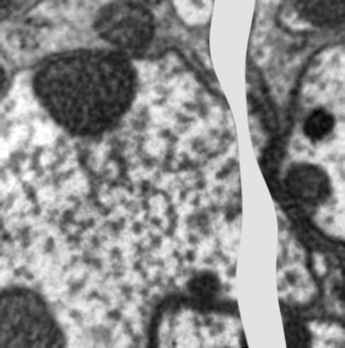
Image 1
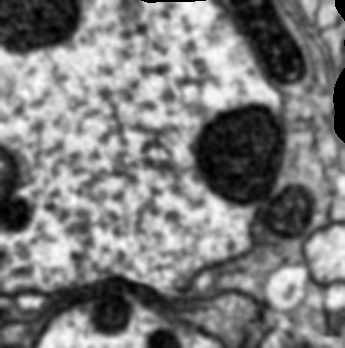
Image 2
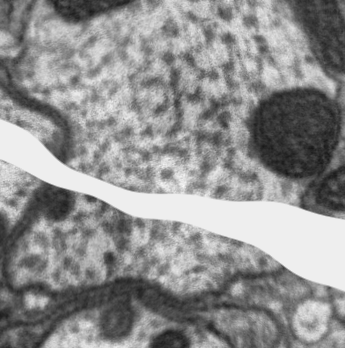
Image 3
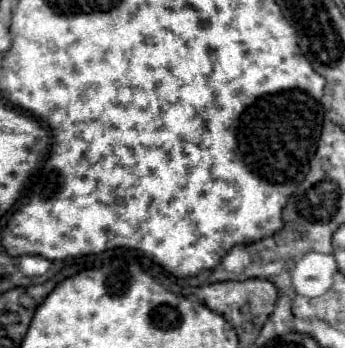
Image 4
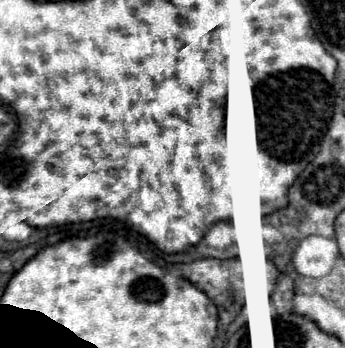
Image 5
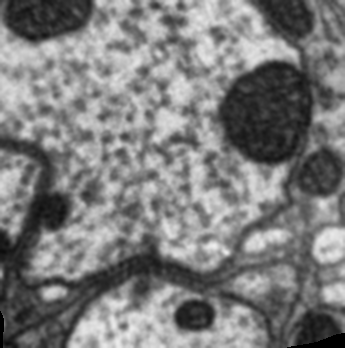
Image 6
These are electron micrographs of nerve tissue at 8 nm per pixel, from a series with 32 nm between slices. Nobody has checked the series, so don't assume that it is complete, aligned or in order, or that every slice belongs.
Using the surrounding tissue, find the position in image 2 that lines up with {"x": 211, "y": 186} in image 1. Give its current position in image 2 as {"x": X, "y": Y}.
{"x": 111, "y": 242}

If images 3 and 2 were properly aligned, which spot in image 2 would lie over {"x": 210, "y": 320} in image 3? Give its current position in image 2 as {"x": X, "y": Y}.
{"x": 200, "y": 323}

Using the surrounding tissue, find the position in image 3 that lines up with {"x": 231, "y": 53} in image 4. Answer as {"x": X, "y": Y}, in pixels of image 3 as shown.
{"x": 249, "y": 47}

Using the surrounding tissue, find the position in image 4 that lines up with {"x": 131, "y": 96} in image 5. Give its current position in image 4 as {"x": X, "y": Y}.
{"x": 160, "y": 103}

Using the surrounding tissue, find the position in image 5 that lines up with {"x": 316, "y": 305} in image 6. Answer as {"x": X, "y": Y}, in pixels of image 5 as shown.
{"x": 286, "y": 311}

